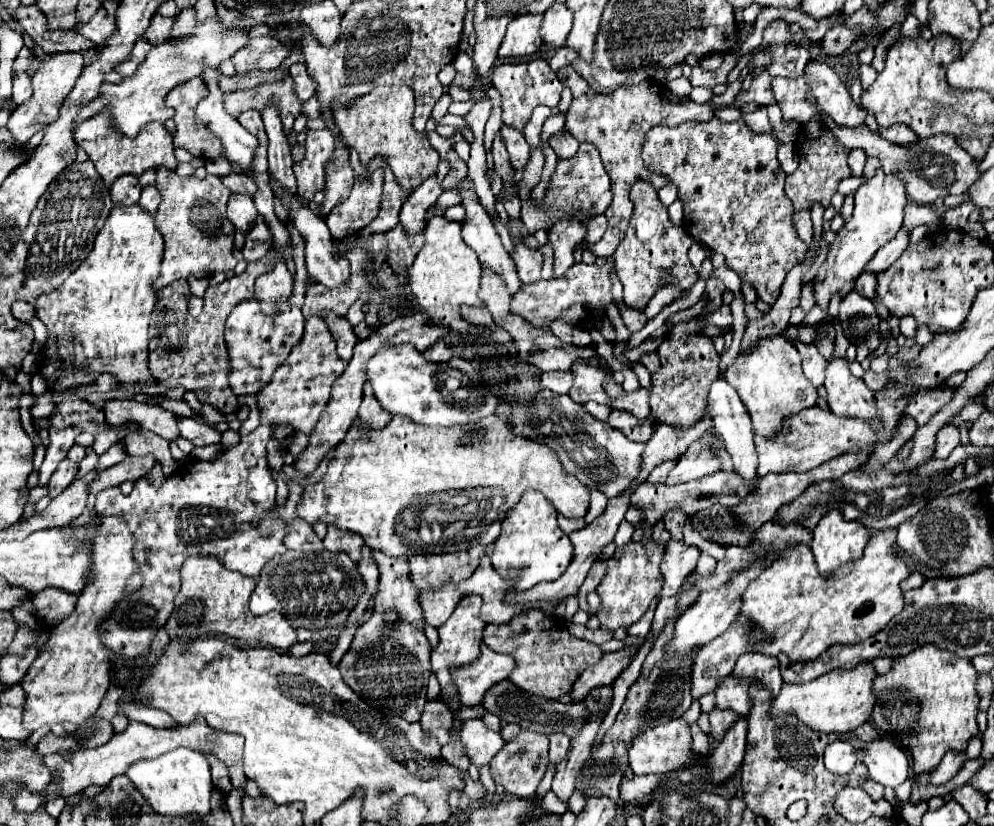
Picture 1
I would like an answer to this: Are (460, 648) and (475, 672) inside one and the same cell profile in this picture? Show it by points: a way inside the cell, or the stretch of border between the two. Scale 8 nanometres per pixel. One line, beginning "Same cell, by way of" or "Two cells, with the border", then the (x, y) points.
Two cells, with the border (451, 671), (453, 668), (459, 668), (459, 666), (467, 666), (467, 664), (473, 663), (478, 659), (481, 655), (481, 645)

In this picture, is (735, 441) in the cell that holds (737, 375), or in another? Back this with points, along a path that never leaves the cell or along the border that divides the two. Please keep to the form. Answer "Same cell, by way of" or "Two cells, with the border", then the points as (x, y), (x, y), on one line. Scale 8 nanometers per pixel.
Two cells, with the border (722, 376), (731, 386), (734, 386), (740, 399), (746, 405), (755, 433)

